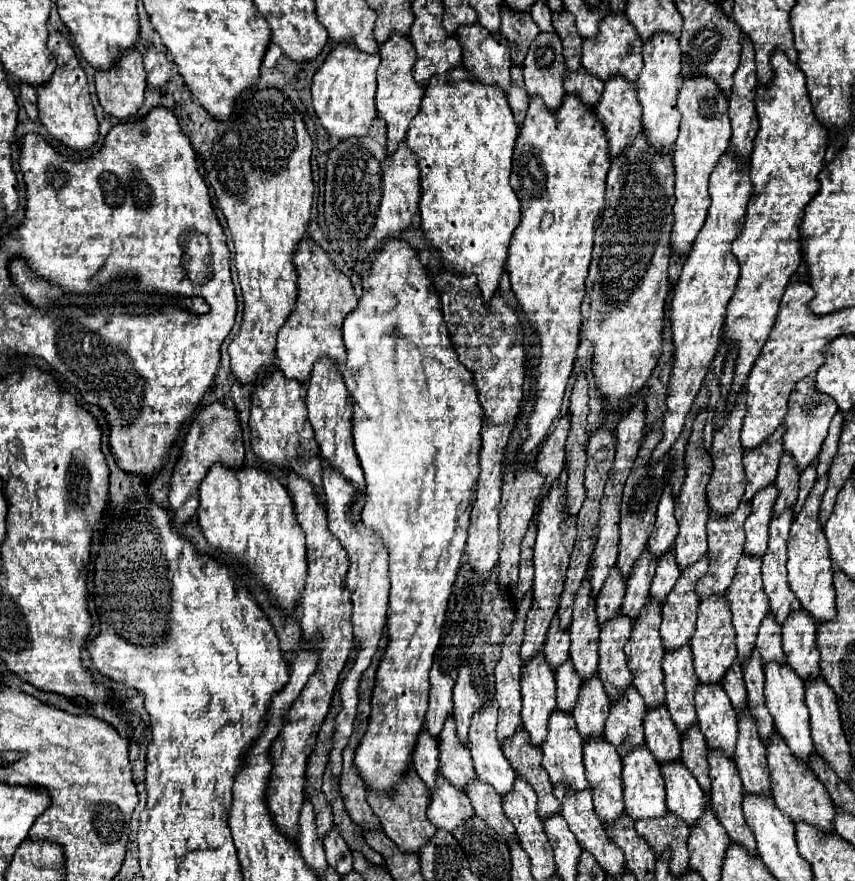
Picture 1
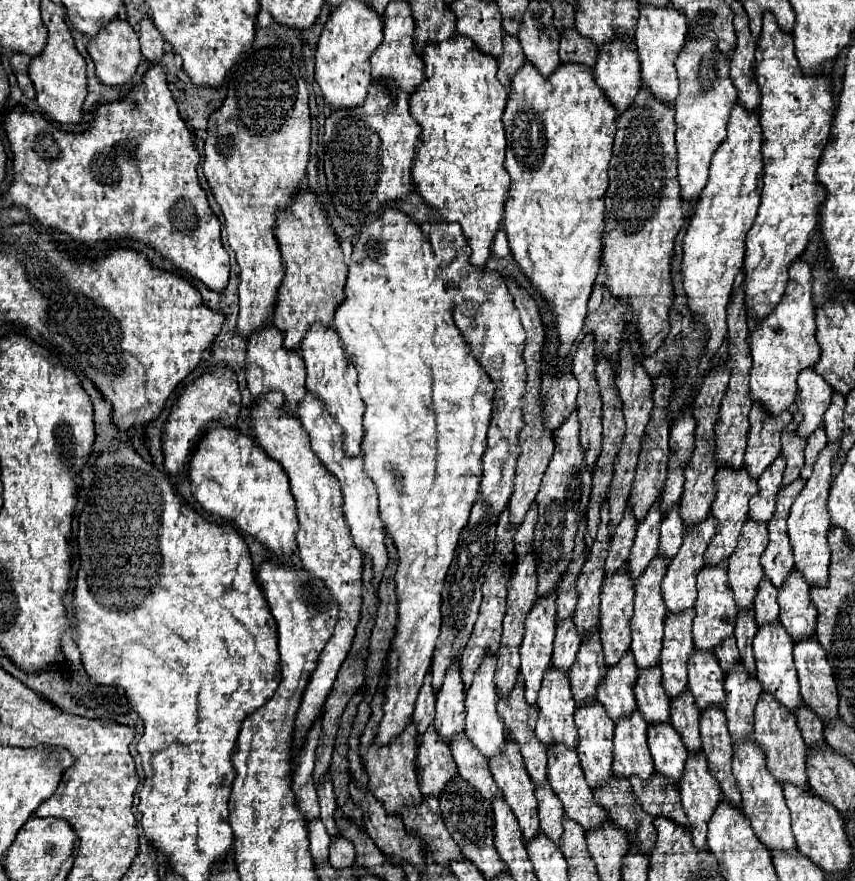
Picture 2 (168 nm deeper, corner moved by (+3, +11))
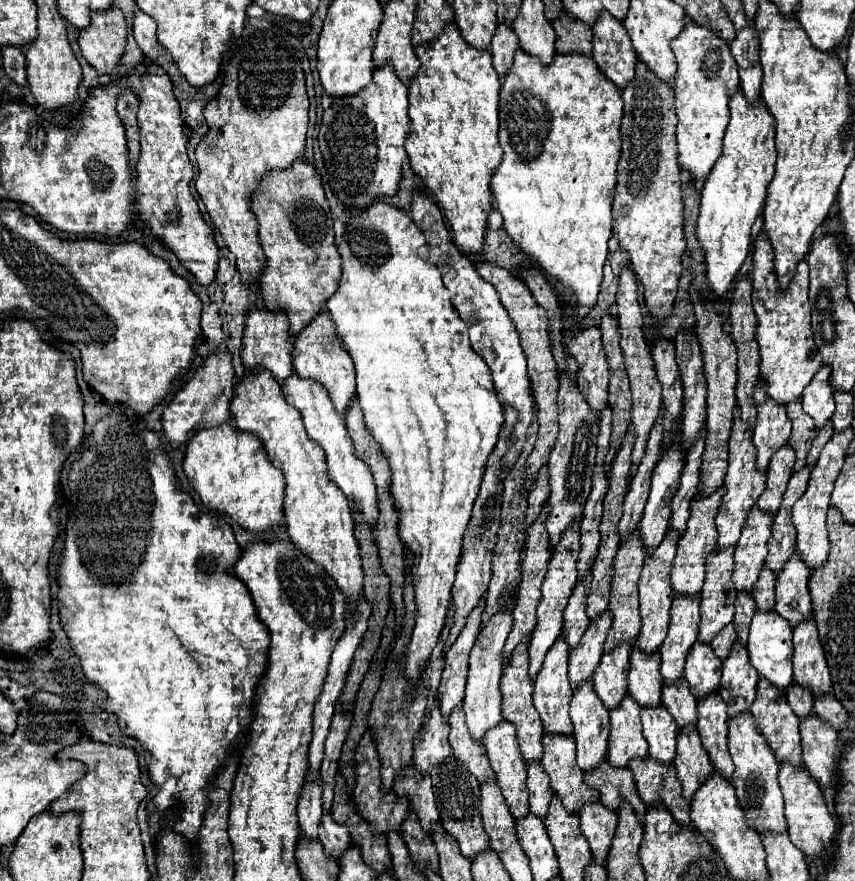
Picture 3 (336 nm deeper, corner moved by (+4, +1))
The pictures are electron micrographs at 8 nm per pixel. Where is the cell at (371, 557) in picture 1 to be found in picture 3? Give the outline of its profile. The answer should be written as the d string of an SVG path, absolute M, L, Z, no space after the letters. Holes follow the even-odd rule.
M297 375L289 377L281 385L281 389L283 389L283 395L285 395L287 403L299 409L309 439L317 441L323 447L323 451L327 455L327 475L329 475L329 479L347 495L347 499L351 499L351 503L359 509L365 523L369 525L369 531L373 533L375 527L377 527L375 479L373 479L369 467L357 457L357 453L353 449L353 443L351 443L351 437L347 433L345 421L337 415L337 411L333 411L333 403L331 403L327 391L319 383L313 383L311 379L299 379Z

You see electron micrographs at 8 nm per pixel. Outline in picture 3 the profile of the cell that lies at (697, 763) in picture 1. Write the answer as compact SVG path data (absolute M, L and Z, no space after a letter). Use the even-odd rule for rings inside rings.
M685 681L663 685L661 703L673 715L679 729L697 725L697 699L691 695L689 685Z

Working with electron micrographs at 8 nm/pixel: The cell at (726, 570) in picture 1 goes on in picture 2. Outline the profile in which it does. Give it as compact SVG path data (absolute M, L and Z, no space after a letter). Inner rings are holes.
M742 467L742 473L730 473L730 469L718 469L714 483L716 483L716 499L712 503L712 513L718 523L716 523L716 535L712 537L704 555L704 561L712 565L726 561L734 553L734 547L740 537L740 529L748 519L748 501L752 495L758 493L758 483L750 475L746 475L744 467Z

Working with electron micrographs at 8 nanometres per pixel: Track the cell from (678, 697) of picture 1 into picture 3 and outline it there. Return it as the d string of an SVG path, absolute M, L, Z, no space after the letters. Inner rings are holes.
M699 595L697 599L673 599L669 633L659 647L661 675L665 683L677 683L683 677L685 657L697 639L699 601Z

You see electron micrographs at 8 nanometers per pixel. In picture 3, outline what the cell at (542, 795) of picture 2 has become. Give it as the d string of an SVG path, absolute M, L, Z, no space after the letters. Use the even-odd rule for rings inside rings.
M539 763L527 765L527 789L529 789L531 813L537 815L539 819L545 819L553 791L549 787L549 777L545 775L545 771L541 769Z

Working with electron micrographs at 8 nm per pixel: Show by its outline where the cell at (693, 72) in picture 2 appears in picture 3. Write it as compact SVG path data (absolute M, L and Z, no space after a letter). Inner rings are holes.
M687 23L685 29L677 39L673 39L671 49L677 59L677 79L675 79L675 111L679 117L677 123L677 163L681 169L689 171L693 181L703 181L711 173L715 161L721 155L721 145L723 145L723 133L729 123L729 99L739 87L739 75L737 75L737 63L731 55L729 45L711 29L699 27L695 23Z

